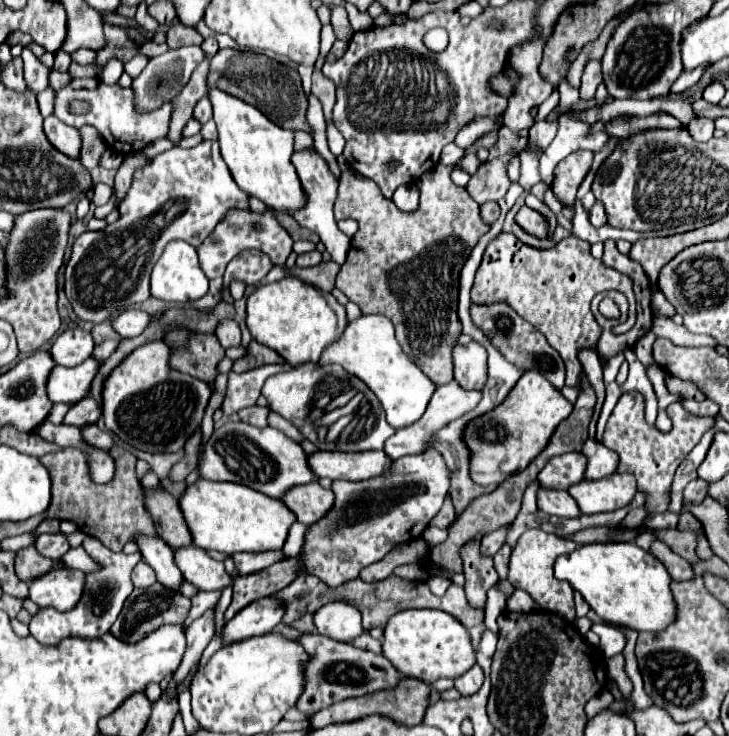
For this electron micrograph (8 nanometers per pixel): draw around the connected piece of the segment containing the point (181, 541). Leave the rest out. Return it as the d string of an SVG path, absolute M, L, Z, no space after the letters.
M158 488L156 492L144 492L146 506L154 518L158 528L158 536L172 548L188 548L192 546L192 534L188 532L188 524L184 514L180 512L178 500L172 498L166 490Z

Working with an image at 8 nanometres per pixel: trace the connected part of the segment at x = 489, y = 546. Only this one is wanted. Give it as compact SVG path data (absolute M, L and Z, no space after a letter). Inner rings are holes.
M504 526L504 528L496 530L496 532L488 532L488 534L482 538L482 542L480 542L480 552L494 556L494 554L504 546L508 528L510 528L510 526Z

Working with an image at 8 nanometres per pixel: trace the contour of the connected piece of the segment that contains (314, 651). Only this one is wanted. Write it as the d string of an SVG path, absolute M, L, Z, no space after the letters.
M300 634L296 640L304 646L306 654L310 656L304 670L304 690L300 694L300 700L296 702L296 710L306 714L306 718L344 698L364 696L380 688L392 688L396 686L396 680L400 680L396 668L382 654L360 650L352 644L336 642L320 634Z

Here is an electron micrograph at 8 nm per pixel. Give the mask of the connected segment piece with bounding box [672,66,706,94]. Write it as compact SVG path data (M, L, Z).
M700 66L700 68L692 70L692 72L682 72L682 74L680 74L680 78L674 82L672 92L674 92L674 94L678 94L678 92L684 92L686 88L694 86L694 84L700 80L700 76L702 76L702 70L704 70L704 68L706 68L706 66Z

